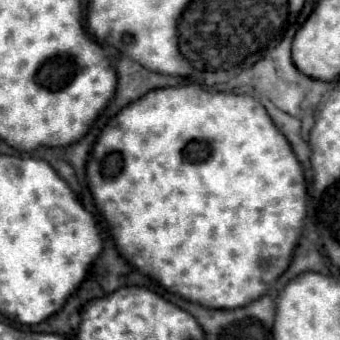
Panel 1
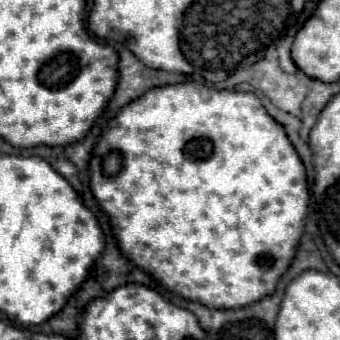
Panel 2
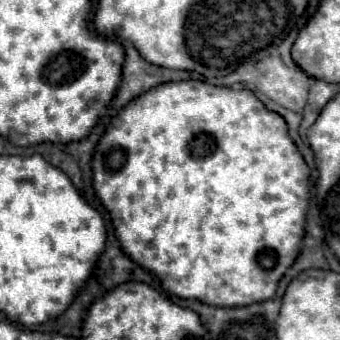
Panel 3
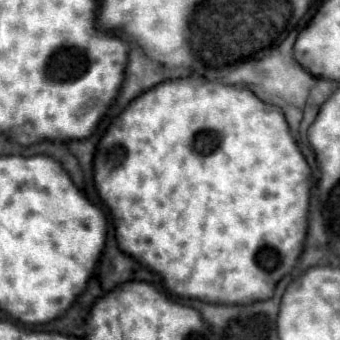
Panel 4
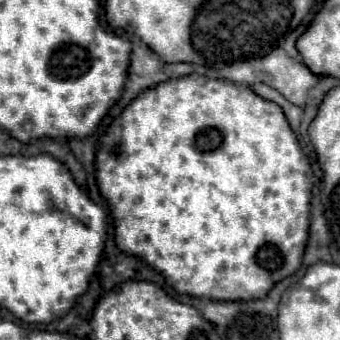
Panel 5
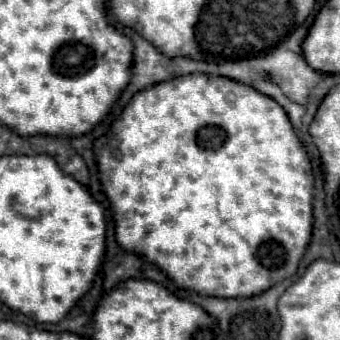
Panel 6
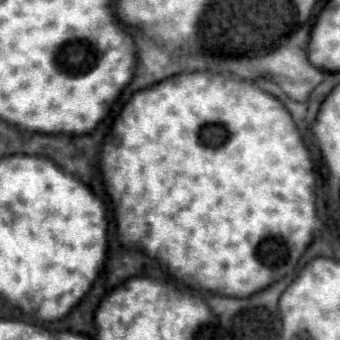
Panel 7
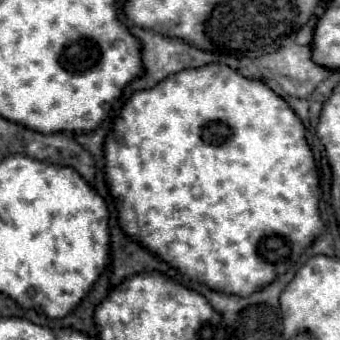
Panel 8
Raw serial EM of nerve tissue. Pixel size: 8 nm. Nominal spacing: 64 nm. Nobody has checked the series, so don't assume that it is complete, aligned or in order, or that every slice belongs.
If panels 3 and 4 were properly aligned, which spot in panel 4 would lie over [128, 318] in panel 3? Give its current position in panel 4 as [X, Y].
[128, 318]

